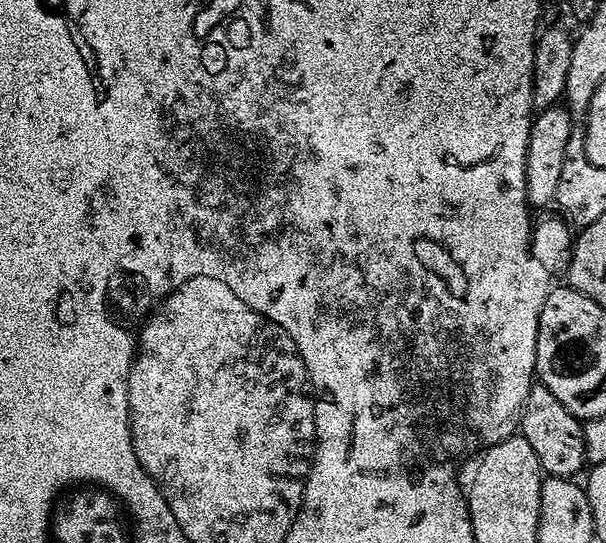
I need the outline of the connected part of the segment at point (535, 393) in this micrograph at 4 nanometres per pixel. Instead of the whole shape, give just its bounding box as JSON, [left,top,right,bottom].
[519,384,586,478]

